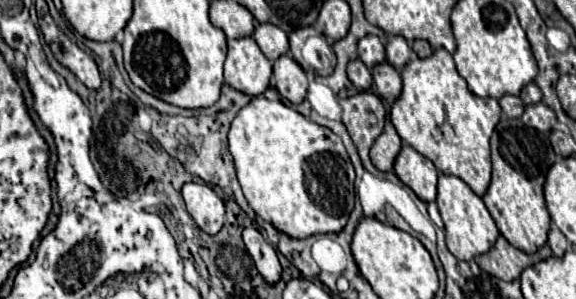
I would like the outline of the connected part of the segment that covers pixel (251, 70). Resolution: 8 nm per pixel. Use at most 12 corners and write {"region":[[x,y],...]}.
{"region":[[254,38],[228,40],[224,80],[260,96],[272,62]]}

